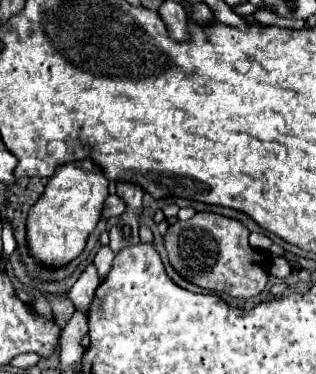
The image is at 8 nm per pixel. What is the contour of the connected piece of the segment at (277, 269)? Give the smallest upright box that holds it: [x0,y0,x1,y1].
[269,257,292,278]

